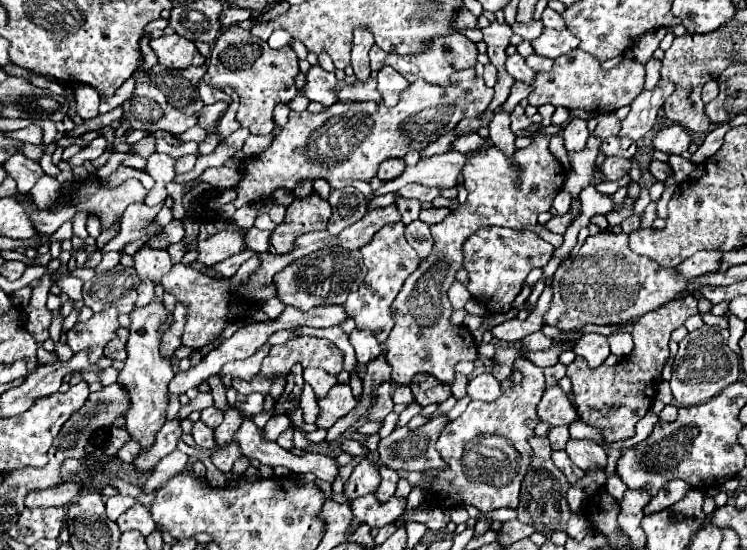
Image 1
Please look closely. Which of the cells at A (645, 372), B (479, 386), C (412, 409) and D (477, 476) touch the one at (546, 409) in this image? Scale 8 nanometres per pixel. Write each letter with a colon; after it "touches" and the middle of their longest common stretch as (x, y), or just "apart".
A: touches (575, 407)
B: apart
C: apart
D: touches (537, 405)

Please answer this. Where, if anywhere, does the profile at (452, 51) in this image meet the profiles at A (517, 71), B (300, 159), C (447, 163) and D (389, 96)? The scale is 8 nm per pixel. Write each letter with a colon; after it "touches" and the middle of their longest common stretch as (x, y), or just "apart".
A: apart
B: touches (440, 84)
C: apart
D: touches (397, 72)

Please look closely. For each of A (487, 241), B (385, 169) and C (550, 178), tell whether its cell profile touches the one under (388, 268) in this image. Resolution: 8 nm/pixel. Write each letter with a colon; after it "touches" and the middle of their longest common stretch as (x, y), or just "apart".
A: apart
B: apart
C: touches (394, 300)

